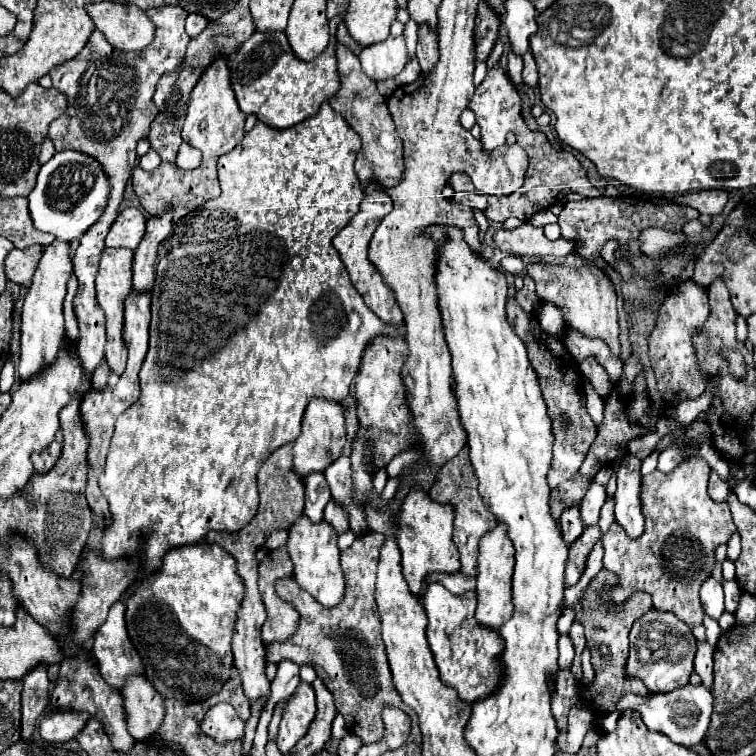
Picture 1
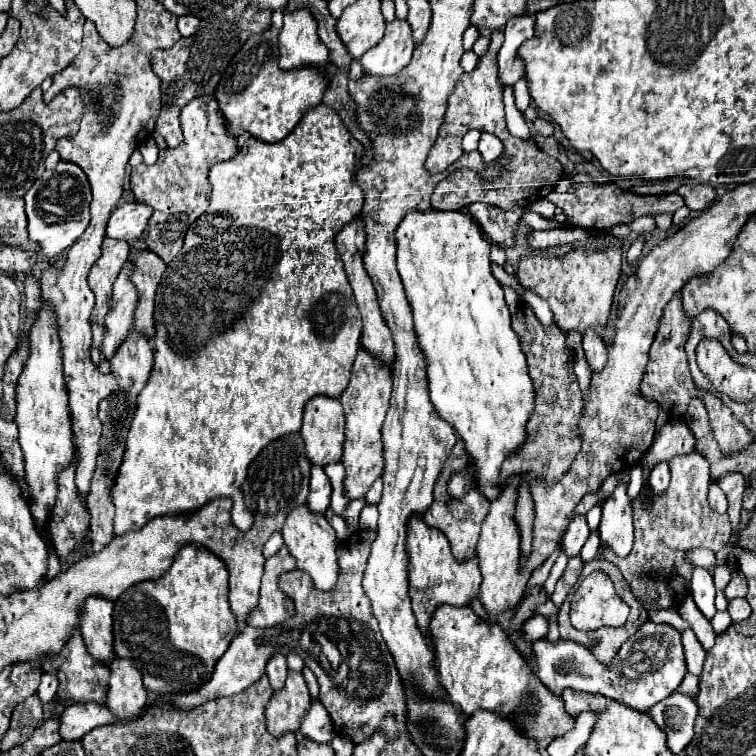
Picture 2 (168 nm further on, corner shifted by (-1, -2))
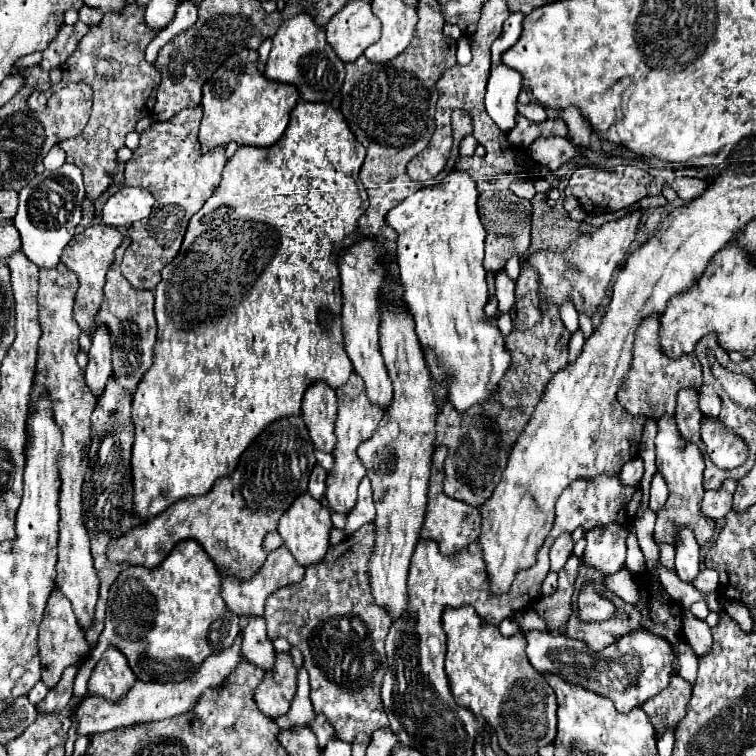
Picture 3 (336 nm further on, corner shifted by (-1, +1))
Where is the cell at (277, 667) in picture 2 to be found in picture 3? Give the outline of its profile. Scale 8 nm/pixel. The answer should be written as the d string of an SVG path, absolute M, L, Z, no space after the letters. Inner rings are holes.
M250 618L246 620L244 628L244 642L242 642L242 656L246 660L250 660L252 664L260 666L262 670L270 672L274 668L274 660L276 660L276 652L272 642L266 636L266 626L262 618Z

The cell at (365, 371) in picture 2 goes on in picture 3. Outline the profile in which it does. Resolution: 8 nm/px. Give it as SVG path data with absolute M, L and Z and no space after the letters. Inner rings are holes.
M356 372L350 374L348 382L344 386L340 386L336 390L336 394L338 394L338 418L336 418L336 438L338 438L338 442L336 442L336 448L332 452L336 462L334 462L334 470L328 474L328 480L326 480L326 486L328 486L326 488L326 498L332 506L332 510L348 514L356 504L358 484L366 476L366 466L358 458L356 450L364 440L372 438L374 430L378 428L378 422L384 416L384 410L378 404L372 404L368 400L364 380Z

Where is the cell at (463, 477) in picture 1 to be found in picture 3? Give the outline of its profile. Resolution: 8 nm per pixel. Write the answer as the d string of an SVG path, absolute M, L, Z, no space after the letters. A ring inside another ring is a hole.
M438 446L436 452L434 452L434 470L432 470L432 476L430 476L430 498L428 498L426 518L424 518L420 538L438 540L442 554L450 556L450 554L458 554L462 548L466 548L468 544L478 540L482 512L480 512L480 506L470 506L462 500L446 498L446 494L442 492L442 480L444 480L444 466L442 464L444 464L446 456L448 456L446 446Z

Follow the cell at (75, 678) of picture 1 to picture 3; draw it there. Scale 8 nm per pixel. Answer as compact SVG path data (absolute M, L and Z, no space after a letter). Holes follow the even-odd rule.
M58 588L50 594L48 606L44 612L44 620L40 624L40 636L38 636L38 648L40 648L40 664L42 664L42 680L48 688L54 688L58 680L62 678L64 670L68 666L78 666L88 656L90 644L86 642L84 630L78 626L78 620L74 618L70 602L58 594Z

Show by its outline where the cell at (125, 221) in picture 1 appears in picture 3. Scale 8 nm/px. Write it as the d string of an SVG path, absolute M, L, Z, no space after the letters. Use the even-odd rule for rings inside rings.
M122 186L114 196L108 198L102 210L102 220L106 226L132 226L138 220L150 216L154 206L154 198L144 188L130 188Z

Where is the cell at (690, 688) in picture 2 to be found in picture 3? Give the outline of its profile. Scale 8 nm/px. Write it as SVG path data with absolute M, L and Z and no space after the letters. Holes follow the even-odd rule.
M674 674L670 686L662 690L662 694L646 702L646 706L642 706L642 710L650 716L650 722L656 728L656 736L662 734L662 726L676 726L684 718L690 694L692 684L680 674Z

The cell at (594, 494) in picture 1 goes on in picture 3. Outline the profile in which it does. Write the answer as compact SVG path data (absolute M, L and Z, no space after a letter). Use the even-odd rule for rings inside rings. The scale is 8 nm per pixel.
M568 532L560 534L560 536L554 540L552 548L550 548L550 570L558 572L558 570L566 564L568 556L572 554L572 548L574 548L572 534L568 534Z

